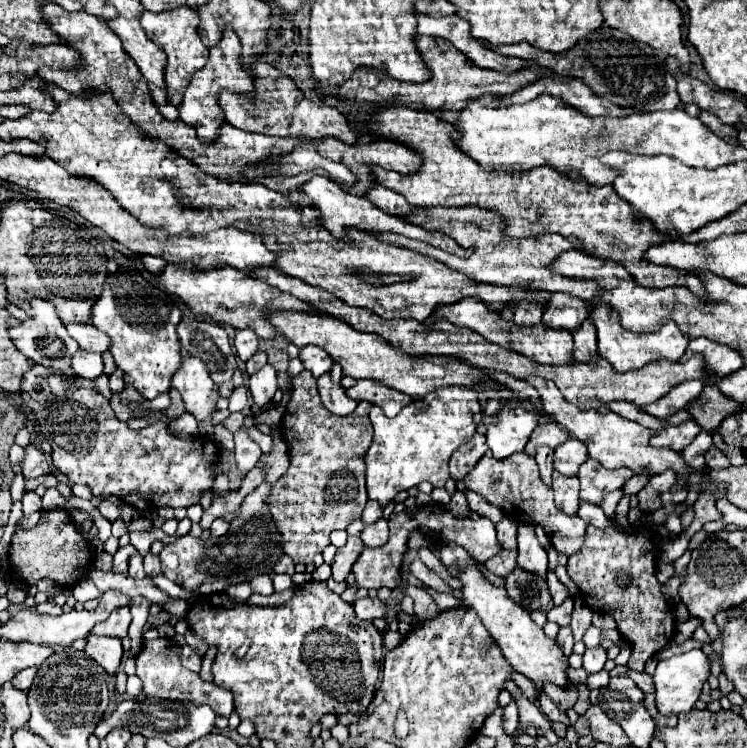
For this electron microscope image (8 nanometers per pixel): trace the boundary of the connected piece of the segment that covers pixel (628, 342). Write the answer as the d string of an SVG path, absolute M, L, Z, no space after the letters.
M598 304L598 308L594 308L588 318L596 328L600 358L608 360L616 372L638 370L644 364L658 360L658 358L666 358L666 360L676 362L686 352L686 346L688 346L688 336L684 336L674 322L664 324L658 332L652 332L652 334L636 334L630 330L624 330L620 320L618 320L618 314L612 308L606 308L604 304Z

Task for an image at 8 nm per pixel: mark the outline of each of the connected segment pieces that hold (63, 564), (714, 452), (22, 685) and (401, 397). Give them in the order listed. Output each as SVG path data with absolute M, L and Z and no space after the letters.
M64 508L42 510L40 522L30 530L16 530L10 544L10 560L12 560L12 576L20 578L20 582L32 586L42 578L50 578L58 586L72 586L86 574L86 566L82 572L82 534L70 520L70 514Z
M712 446L708 452L706 452L706 468L716 468L716 470L722 470L722 468L728 468L730 466L730 460L726 458L724 452L720 452L716 446Z
M32 666L32 668L24 668L22 672L18 672L18 674L12 678L12 686L26 692L26 690L30 688L32 680L34 680L34 674L36 674L36 668L34 668L34 666Z
M358 380L358 384L348 390L348 396L354 400L366 400L370 404L380 406L388 418L396 416L400 412L400 408L404 408L412 402L410 396L406 396L394 388L388 388L380 382L374 382L374 380Z

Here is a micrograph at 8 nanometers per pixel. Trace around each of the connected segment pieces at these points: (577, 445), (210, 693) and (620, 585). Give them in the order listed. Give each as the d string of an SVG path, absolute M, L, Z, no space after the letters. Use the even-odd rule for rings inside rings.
M576 438L566 440L562 446L556 448L556 456L554 456L554 468L560 474L566 476L576 476L578 468L582 466L582 462L588 460L588 452L586 452L586 444L582 444Z
M156 638L152 642L146 642L136 658L136 674L144 684L146 696L158 696L166 700L180 700L190 704L210 704L210 708L218 716L230 716L234 710L232 692L226 688L220 688L216 684L206 684L200 680L198 674L186 670L180 664L180 646L174 640L168 638Z
M609 521L606 529L600 530L588 525L582 550L568 558L568 576L576 582L582 592L586 606L594 612L612 614L620 634L632 642L632 656L626 666L632 670L644 670L648 658L660 652L674 636L674 614L670 610L670 602L660 592L662 584L654 576L656 568L656 548L650 532L626 530L618 532L614 521ZM608 550L608 576L604 574L604 560ZM596 556L600 560L598 572L592 572L592 564L596 568Z

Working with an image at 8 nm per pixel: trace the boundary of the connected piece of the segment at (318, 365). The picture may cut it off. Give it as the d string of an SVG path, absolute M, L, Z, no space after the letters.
M306 346L300 350L300 360L304 364L306 370L310 370L316 378L322 374L328 374L332 370L334 360L328 356L328 352L324 352L318 346Z

